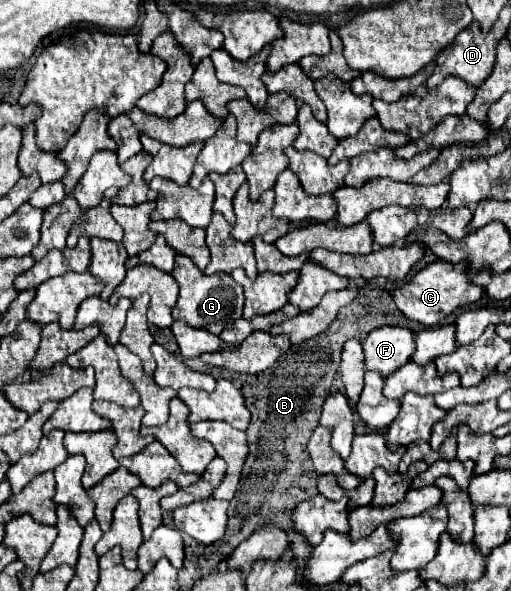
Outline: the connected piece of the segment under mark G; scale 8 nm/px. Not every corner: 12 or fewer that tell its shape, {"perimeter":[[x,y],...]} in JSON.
{"perimeter":[[177,255],[175,321],[219,335],[241,317],[243,289]]}

